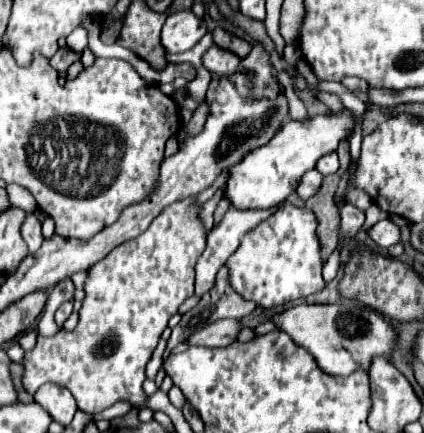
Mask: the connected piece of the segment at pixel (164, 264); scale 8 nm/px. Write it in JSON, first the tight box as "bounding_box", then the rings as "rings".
{"bounding_box":[22,196,206,414],"rings":[[[196,196],[190,200],[178,200],[170,204],[156,216],[150,228],[134,240],[128,240],[114,248],[104,260],[92,264],[88,268],[88,278],[84,282],[84,300],[80,308],[80,320],[72,332],[58,330],[54,336],[40,336],[32,352],[24,354],[22,366],[22,386],[28,394],[36,394],[36,390],[48,382],[66,387],[78,400],[78,409],[88,414],[97,414],[110,408],[114,402],[130,402],[132,406],[142,406],[146,394],[142,390],[142,382],[146,380],[144,368],[168,326],[168,320],[178,312],[178,306],[194,296],[194,264],[206,248],[206,228],[200,220],[200,206],[196,204]]]}

